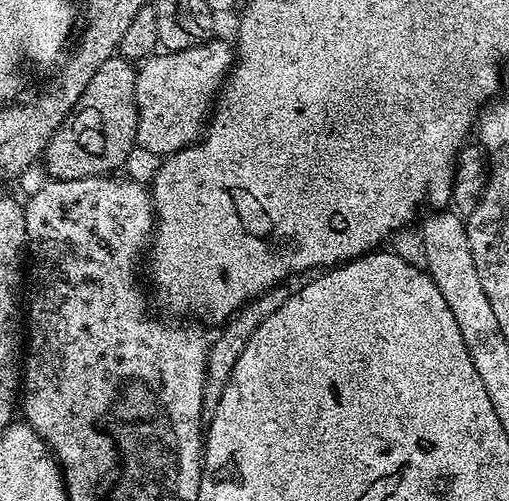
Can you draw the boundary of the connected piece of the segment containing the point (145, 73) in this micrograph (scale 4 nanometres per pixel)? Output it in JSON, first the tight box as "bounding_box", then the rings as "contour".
{"bounding_box":[135,38,233,158],"contour":[[[212,38],[185,50],[160,51],[147,57],[135,73],[137,102],[136,145],[157,157],[166,158],[189,148],[202,137],[213,105],[233,63],[233,48]]]}

